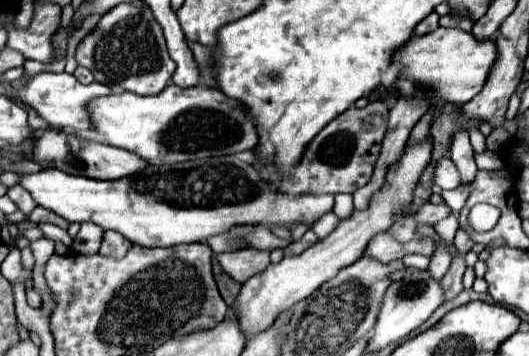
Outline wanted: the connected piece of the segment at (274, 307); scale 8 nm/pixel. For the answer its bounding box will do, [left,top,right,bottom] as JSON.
[237,135,433,335]

